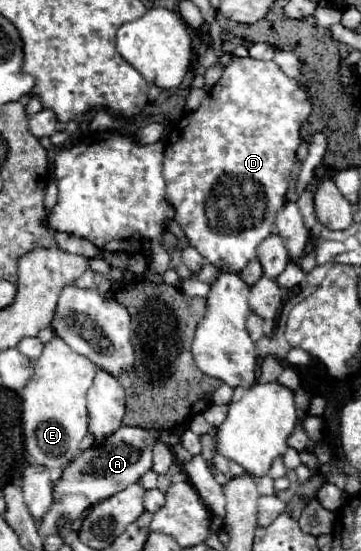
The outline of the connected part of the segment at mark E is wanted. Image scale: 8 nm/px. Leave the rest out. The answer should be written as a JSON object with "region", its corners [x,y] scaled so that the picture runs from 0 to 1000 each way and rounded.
{"region":[[[163,612],[125,623],[108,652],[91,655],[91,684],[58,706],[69,819],[91,840],[169,855],[241,789],[241,706],[258,699],[269,666],[208,641]]]}

